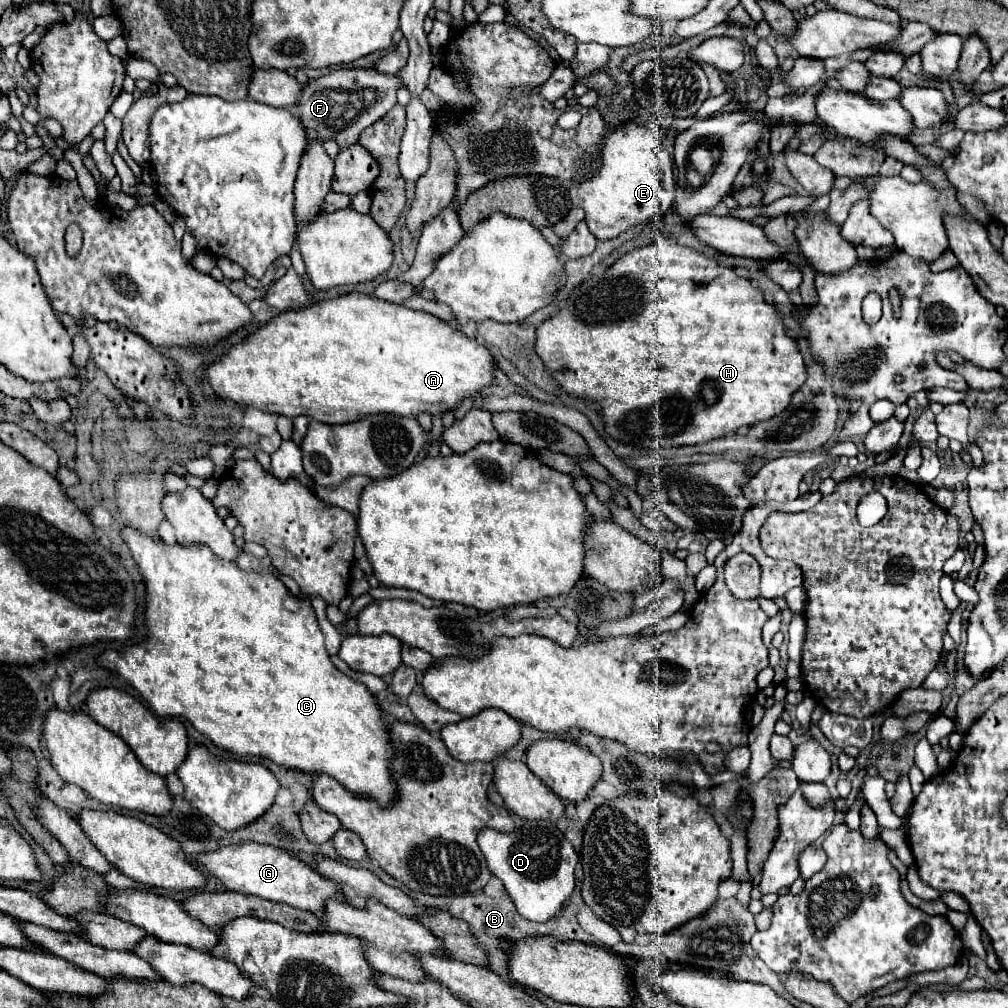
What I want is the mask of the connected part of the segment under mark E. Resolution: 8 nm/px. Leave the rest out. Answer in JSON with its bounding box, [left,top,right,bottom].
[569,122,675,240]

